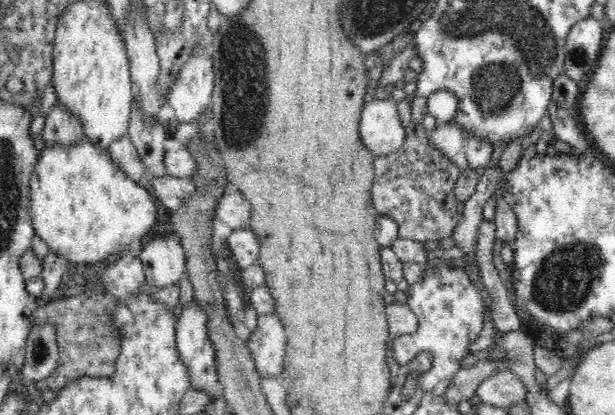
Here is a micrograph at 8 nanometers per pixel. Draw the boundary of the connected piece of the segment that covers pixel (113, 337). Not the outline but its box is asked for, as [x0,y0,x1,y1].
[32,289,122,392]

